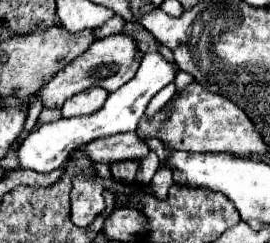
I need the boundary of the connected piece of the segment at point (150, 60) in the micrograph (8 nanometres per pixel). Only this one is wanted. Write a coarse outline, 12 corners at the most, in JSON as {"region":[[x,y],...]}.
{"region":[[146,53],[102,111],[34,129],[18,169],[62,167],[80,145],[136,131],[178,67]]}

